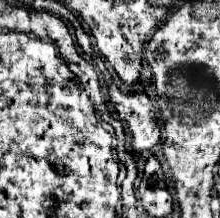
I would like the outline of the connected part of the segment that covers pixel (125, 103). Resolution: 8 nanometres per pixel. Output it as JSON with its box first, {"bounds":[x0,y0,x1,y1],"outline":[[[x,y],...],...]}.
{"bounds":[109,86,161,152],"outline":[[[109,86],[109,104],[119,120],[127,122],[133,152],[147,152],[161,140],[151,100],[145,94],[123,94],[117,86]]]}

